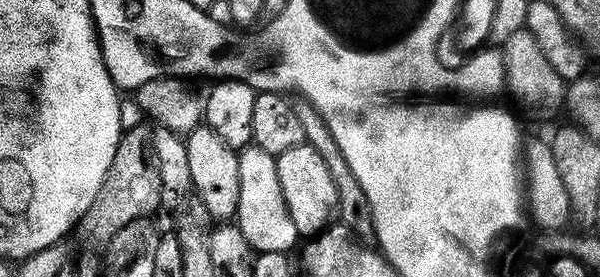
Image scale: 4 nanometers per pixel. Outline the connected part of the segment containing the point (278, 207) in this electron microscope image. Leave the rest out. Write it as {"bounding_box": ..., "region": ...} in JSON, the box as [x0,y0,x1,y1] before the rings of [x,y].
{"bounding_box":[234,144,301,254],"region":[[[252,144],[238,151],[238,156],[237,169],[241,179],[241,193],[237,200],[234,221],[249,240],[252,250],[261,254],[265,252],[285,254],[294,251],[294,246],[301,242],[301,235],[297,232],[297,224],[293,224],[293,216],[289,216],[285,195],[281,192],[281,180],[277,180],[276,155]]]}

